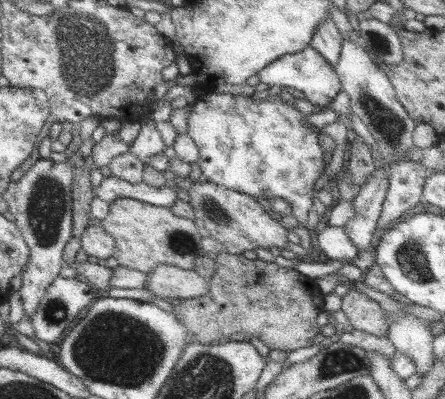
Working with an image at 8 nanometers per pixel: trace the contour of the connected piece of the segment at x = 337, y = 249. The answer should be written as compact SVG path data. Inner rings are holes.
M327 226L323 231L317 231L315 243L315 250L329 257L329 260L358 259L359 249L343 227Z

